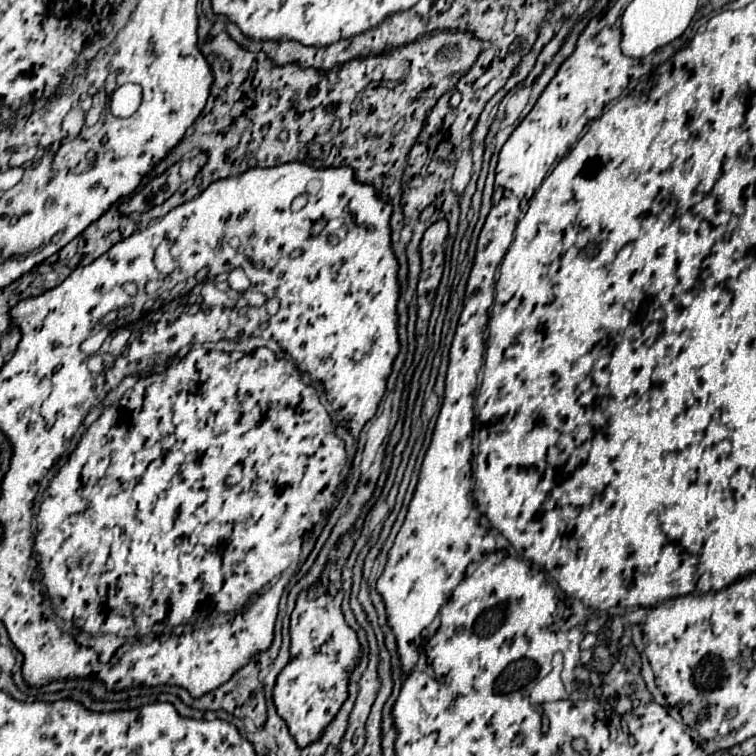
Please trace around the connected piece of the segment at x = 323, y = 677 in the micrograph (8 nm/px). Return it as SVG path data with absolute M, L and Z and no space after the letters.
M320 583L320 587L326 587L324 591L320 591L320 595L316 595L316 587L308 587L300 591L296 599L296 607L290 617L290 661L280 671L274 687L274 703L276 703L278 715L286 721L290 735L296 739L300 747L306 747L312 741L320 739L326 725L334 719L334 715L338 713L338 709L348 697L348 671L352 671L352 667L358 665L358 659L360 659L358 637L346 625L344 615L340 611L340 597L342 597L340 585Z

